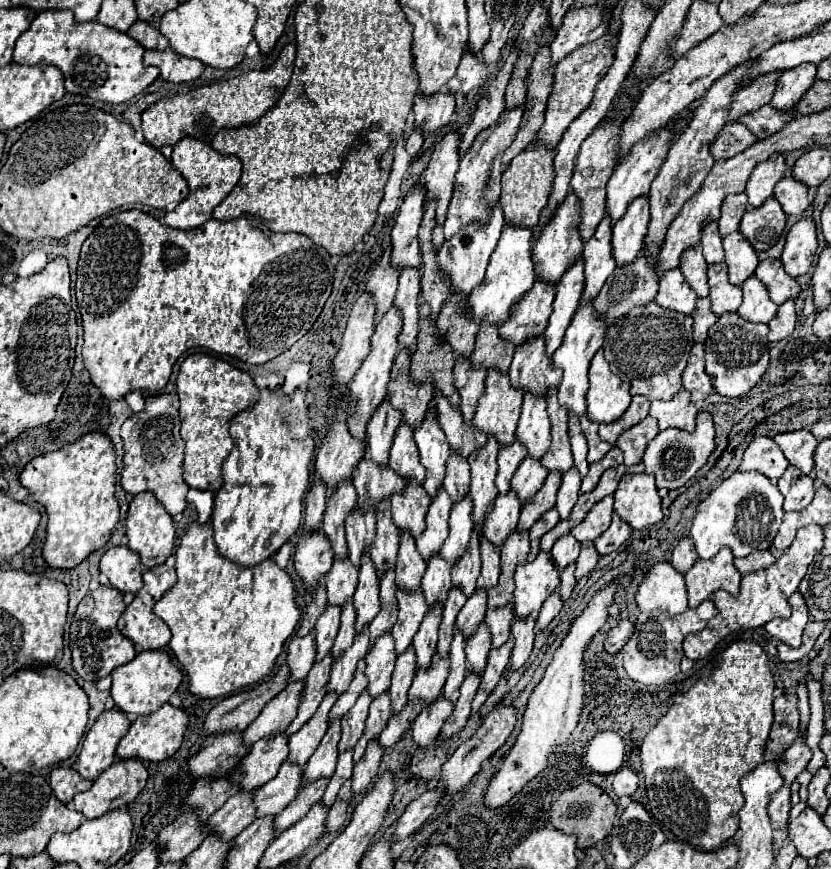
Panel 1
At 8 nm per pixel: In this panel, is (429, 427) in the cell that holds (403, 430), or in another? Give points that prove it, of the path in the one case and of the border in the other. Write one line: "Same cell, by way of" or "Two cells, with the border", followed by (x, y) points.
Two cells, with the border (414, 428), (413, 435), (416, 444), (419, 448), (421, 463), (422, 466), (424, 466), (424, 468), (426, 469), (426, 477), (423, 484)

